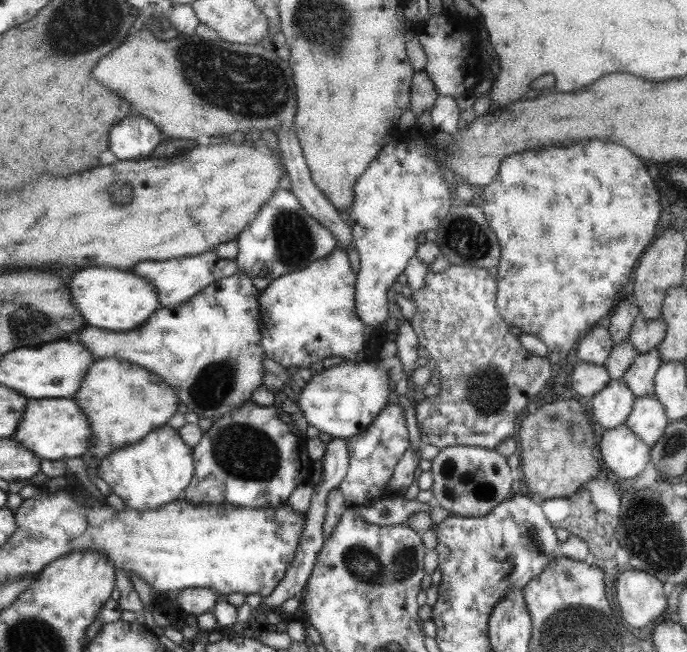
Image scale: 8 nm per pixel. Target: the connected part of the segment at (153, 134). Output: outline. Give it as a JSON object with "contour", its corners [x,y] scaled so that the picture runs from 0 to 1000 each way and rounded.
{"contour":[[[185,178],[176,190],[162,196],[162,233],[173,245],[208,242],[231,221],[233,202],[220,190],[214,179]]]}

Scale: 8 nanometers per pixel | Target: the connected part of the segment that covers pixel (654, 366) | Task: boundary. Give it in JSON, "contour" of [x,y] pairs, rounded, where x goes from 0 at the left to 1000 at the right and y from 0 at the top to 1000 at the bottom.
{"contour":[[[948,534],[940,543],[929,543],[918,555],[902,583],[911,586],[924,610],[952,604],[952,577],[964,561],[964,552],[955,534]]]}

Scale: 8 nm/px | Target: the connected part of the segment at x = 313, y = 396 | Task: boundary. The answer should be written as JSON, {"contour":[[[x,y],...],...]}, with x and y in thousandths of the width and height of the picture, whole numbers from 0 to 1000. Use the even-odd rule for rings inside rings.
{"contour":[[[543,551],[525,555],[502,552],[480,564],[472,566],[464,575],[454,577],[441,597],[435,598],[431,620],[450,653],[463,663],[479,666],[480,672],[508,673],[533,660],[563,620],[563,571],[555,561],[546,561]]]}

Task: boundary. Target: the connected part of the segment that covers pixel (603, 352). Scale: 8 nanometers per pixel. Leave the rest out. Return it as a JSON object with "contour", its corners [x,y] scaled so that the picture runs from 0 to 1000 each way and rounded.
{"contour":[[[881,498],[860,503],[854,515],[843,521],[837,549],[841,555],[857,555],[875,561],[892,537],[894,525]]]}

